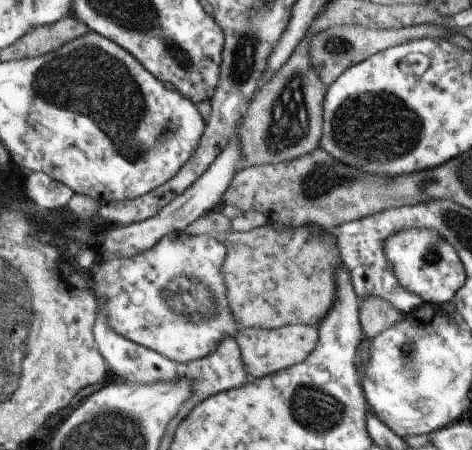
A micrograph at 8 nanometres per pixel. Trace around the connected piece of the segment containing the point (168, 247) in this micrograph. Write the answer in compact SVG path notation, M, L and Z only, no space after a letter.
M183 231L170 232L160 238L149 250L134 257L126 259L115 257L108 261L97 261L91 276L92 293L98 306L104 301L100 306L100 312L115 334L161 353L178 363L187 364L209 354L225 335L235 340L236 332L239 330L226 304L226 292L220 275L224 254L221 237L188 235Z

